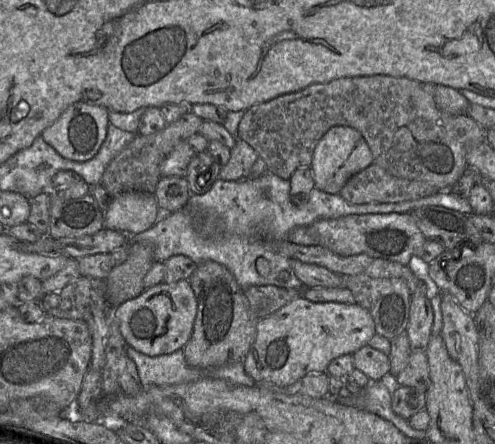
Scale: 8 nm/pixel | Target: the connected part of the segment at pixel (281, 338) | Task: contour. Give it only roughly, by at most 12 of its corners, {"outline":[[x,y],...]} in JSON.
{"outline":[[302,295],[259,320],[256,383],[325,373],[375,334],[357,303]]}

